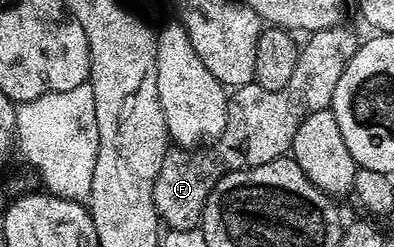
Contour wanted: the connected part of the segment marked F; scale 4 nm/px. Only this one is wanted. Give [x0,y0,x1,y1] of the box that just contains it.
[154,22,362,229]

